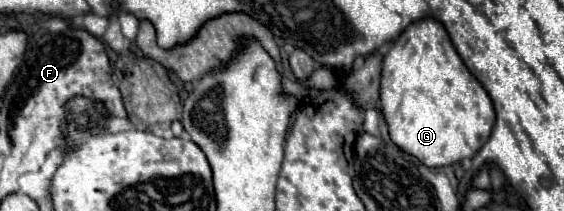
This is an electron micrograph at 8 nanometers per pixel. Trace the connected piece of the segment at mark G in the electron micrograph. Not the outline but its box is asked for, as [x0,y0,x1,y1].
[381,17,495,167]

